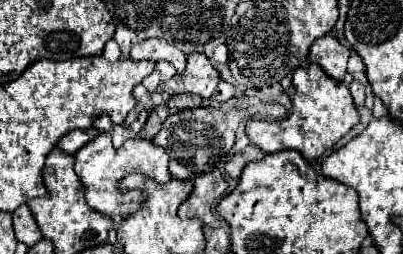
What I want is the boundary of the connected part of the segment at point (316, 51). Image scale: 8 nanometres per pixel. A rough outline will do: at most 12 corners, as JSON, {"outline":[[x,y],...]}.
{"outline":[[333,35],[313,43],[309,61],[331,79],[347,75],[349,47]]}

